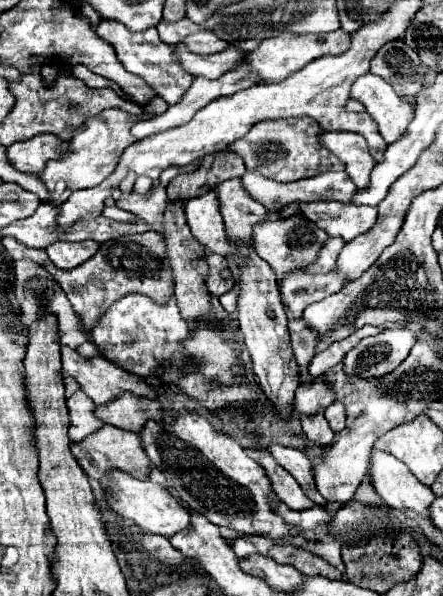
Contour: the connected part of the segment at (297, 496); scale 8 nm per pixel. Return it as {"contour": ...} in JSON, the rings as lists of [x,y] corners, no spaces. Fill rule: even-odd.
{"contour":[[[263,454],[263,456],[259,458],[259,464],[267,470],[267,476],[269,476],[269,480],[271,480],[271,488],[273,488],[275,496],[277,496],[283,504],[287,504],[287,508],[291,508],[291,510],[307,510],[307,508],[313,508],[313,506],[315,506],[315,502],[311,502],[311,500],[303,494],[303,490],[301,490],[301,486],[297,484],[297,480],[295,480],[287,470],[283,470],[283,468],[273,460],[271,454]]]}

